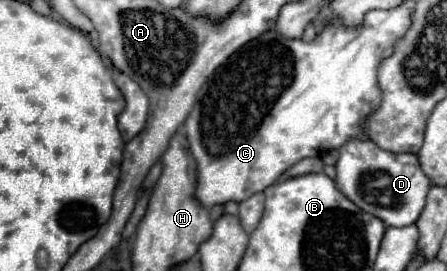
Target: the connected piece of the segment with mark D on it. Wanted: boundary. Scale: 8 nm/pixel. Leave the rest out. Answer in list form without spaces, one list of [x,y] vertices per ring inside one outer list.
[[[351,138],[339,148],[339,160],[335,168],[337,188],[361,210],[381,218],[385,226],[409,226],[417,222],[425,206],[429,180],[423,174],[415,154],[393,154],[381,150],[371,140]]]

